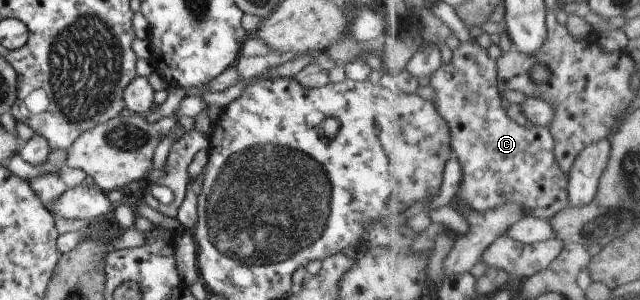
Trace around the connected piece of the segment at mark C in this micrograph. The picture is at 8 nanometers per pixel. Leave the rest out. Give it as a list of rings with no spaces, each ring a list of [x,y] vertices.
[[[471,38],[453,50],[451,60],[443,62],[428,81],[435,91],[437,110],[452,131],[453,155],[463,167],[463,182],[456,199],[461,202],[461,206],[479,212],[507,204],[521,204],[531,217],[551,219],[570,206],[569,179],[557,160],[556,139],[549,127],[534,125],[527,128],[507,116],[498,86],[498,61],[491,59],[488,50],[479,46],[476,39]]]

